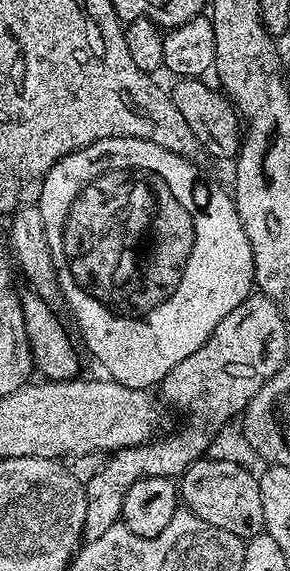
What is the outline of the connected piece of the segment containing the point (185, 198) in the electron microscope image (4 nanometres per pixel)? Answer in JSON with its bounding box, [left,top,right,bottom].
[37,137,255,390]

